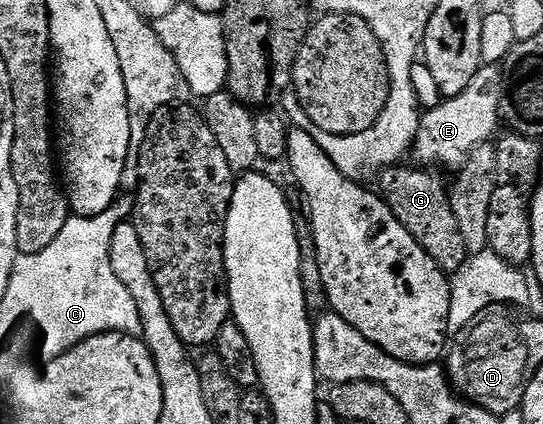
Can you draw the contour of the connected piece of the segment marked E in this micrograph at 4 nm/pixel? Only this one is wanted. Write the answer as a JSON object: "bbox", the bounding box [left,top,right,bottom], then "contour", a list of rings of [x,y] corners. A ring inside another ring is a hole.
{"bbox":[413,65,502,169],"contour":[[[483,65],[461,93],[444,98],[437,109],[423,111],[413,144],[415,155],[420,159],[418,162],[423,165],[444,163],[452,169],[463,167],[465,161],[469,161],[473,149],[488,142],[500,130],[499,98],[502,88],[502,70],[495,65]]]}

